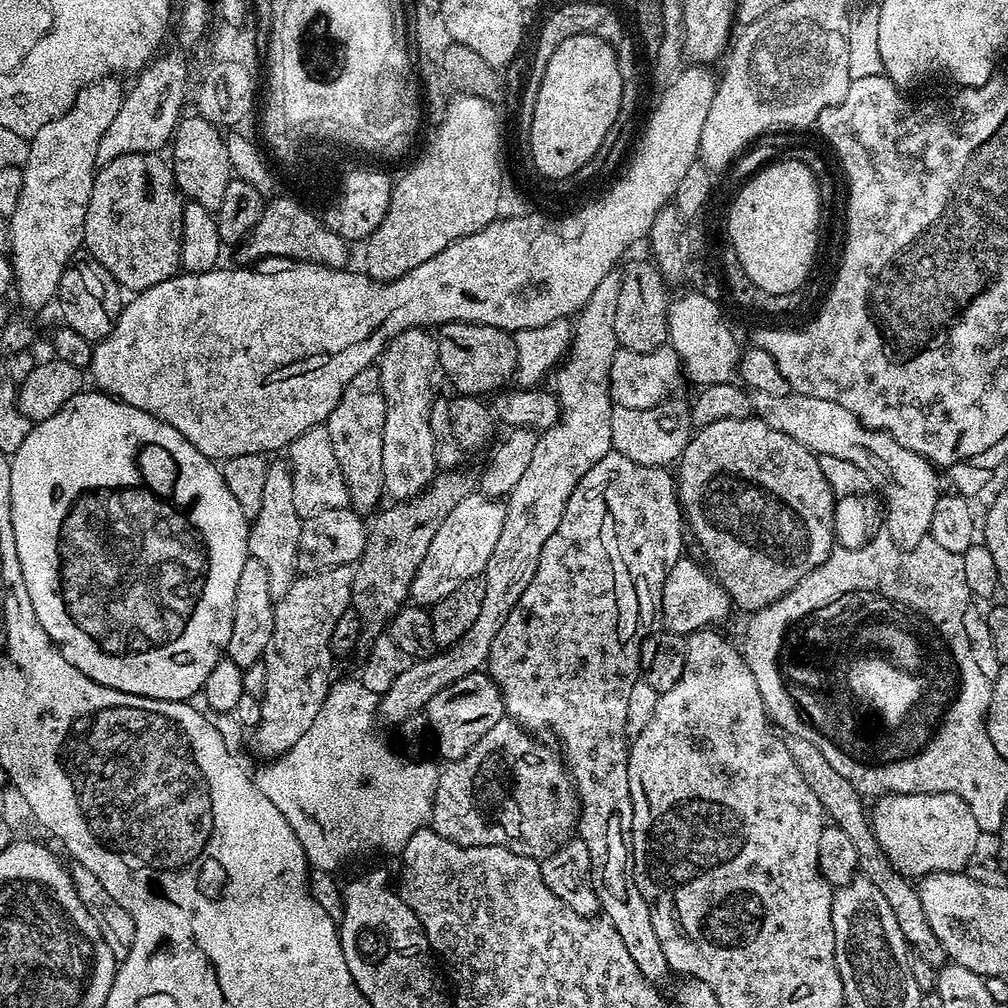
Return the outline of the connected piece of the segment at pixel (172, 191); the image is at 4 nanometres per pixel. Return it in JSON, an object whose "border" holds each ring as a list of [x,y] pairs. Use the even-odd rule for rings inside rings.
{"border":[[[154,152],[122,154],[122,158],[114,158],[114,162],[99,165],[86,210],[83,247],[87,255],[106,266],[121,289],[128,291],[129,288],[132,294],[144,292],[150,286],[158,286],[158,282],[166,282],[177,275],[181,267],[180,244],[184,233],[185,201],[176,187],[173,165],[162,157]]]}

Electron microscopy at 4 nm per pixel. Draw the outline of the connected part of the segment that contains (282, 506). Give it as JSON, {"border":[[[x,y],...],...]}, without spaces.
{"border":[[[285,459],[272,460],[266,474],[261,507],[253,517],[248,531],[248,553],[264,566],[274,579],[279,595],[288,592],[289,583],[295,577],[298,538],[301,536],[302,516],[294,506],[294,490],[291,467]]]}

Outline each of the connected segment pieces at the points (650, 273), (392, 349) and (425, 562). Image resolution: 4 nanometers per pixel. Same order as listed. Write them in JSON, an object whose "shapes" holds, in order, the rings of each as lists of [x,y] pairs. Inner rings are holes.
{"shapes":[[[[651,259],[636,260],[622,272],[622,294],[618,294],[618,314],[614,318],[617,345],[631,352],[653,352],[669,343],[668,307],[670,295],[660,269]]],[[[405,328],[384,345],[378,361],[386,402],[383,422],[382,466],[385,493],[393,501],[406,501],[421,493],[435,478],[434,440],[430,428],[432,371],[438,368],[436,336],[422,328]]],[[[479,494],[462,498],[434,534],[430,548],[414,574],[411,599],[420,606],[437,604],[446,598],[446,594],[458,590],[466,578],[481,575],[490,562],[490,554],[494,554],[494,546],[498,543],[498,534],[502,534],[505,518],[506,507],[499,499]]]]}

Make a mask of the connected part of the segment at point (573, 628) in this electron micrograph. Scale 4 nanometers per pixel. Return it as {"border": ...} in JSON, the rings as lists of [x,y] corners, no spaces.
{"border":[[[610,451],[598,461],[578,482],[574,494],[566,502],[566,510],[562,514],[562,522],[550,538],[546,538],[546,546],[542,546],[542,554],[538,558],[538,570],[534,570],[534,578],[530,586],[518,598],[514,610],[502,622],[502,630],[494,638],[490,646],[486,671],[491,676],[492,681],[500,688],[500,694],[504,699],[504,711],[507,719],[515,720],[522,728],[527,728],[533,734],[541,734],[549,728],[554,735],[560,739],[560,744],[564,747],[562,760],[567,771],[572,777],[572,783],[576,785],[576,793],[580,795],[582,822],[588,830],[581,832],[581,839],[586,842],[586,850],[590,850],[590,862],[592,863],[592,889],[596,892],[596,897],[600,903],[600,912],[612,923],[614,930],[618,930],[618,938],[626,946],[626,951],[630,958],[634,958],[634,963],[638,970],[648,980],[661,982],[670,976],[670,969],[667,958],[663,956],[662,943],[660,943],[657,931],[651,922],[651,904],[644,900],[642,894],[636,891],[633,883],[632,862],[630,853],[632,843],[628,831],[632,828],[632,799],[630,798],[630,778],[628,777],[628,750],[630,747],[630,737],[626,732],[626,706],[629,705],[630,690],[642,672],[642,656],[640,660],[640,644],[632,640],[636,636],[636,627],[640,624],[640,592],[636,589],[636,580],[632,577],[632,572],[652,571],[652,580],[656,586],[663,586],[670,570],[685,555],[684,552],[684,532],[686,536],[686,521],[684,509],[680,507],[680,497],[678,495],[678,484],[673,473],[668,468],[651,468],[630,462],[622,454]]]}

